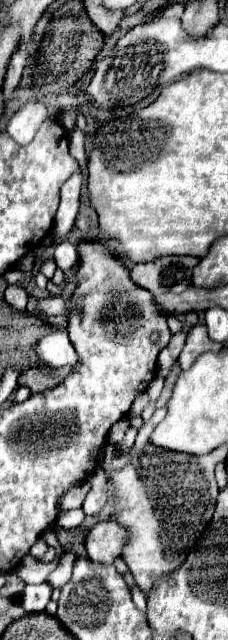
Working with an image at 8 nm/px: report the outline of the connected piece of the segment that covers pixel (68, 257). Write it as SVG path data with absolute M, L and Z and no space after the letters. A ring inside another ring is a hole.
M62 240L54 250L54 260L62 272L68 272L78 264L78 252L70 242Z

